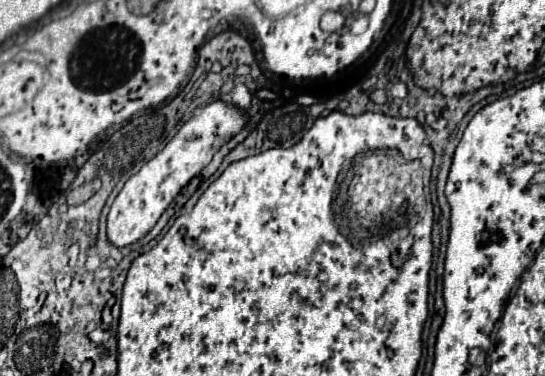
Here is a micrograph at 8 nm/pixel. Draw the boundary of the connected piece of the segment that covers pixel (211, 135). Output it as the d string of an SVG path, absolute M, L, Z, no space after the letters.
M215 100L203 108L197 108L193 116L181 126L181 130L175 134L175 138L153 158L149 160L137 174L133 174L117 198L111 204L111 210L107 214L107 238L115 248L125 248L129 244L135 244L141 240L159 220L159 216L167 210L167 206L173 202L173 198L179 194L179 190L201 172L203 166L207 166L213 158L213 154L231 140L237 132L243 130L247 124L247 116L241 108L233 104L225 104L221 100Z

